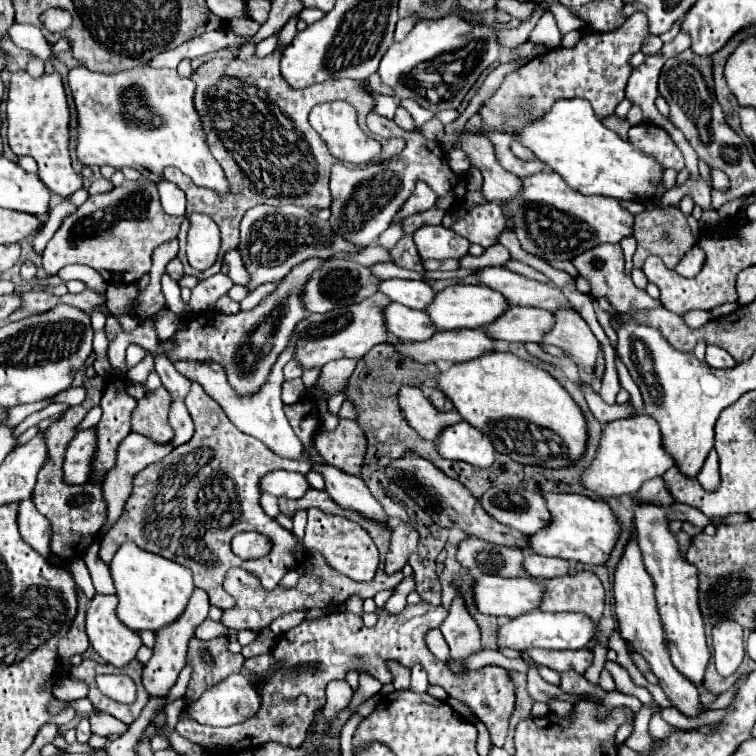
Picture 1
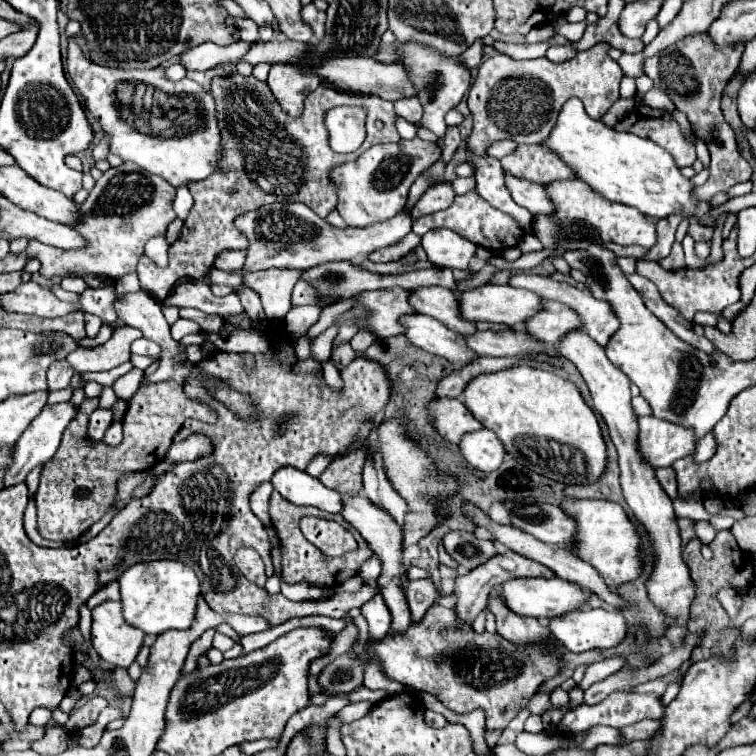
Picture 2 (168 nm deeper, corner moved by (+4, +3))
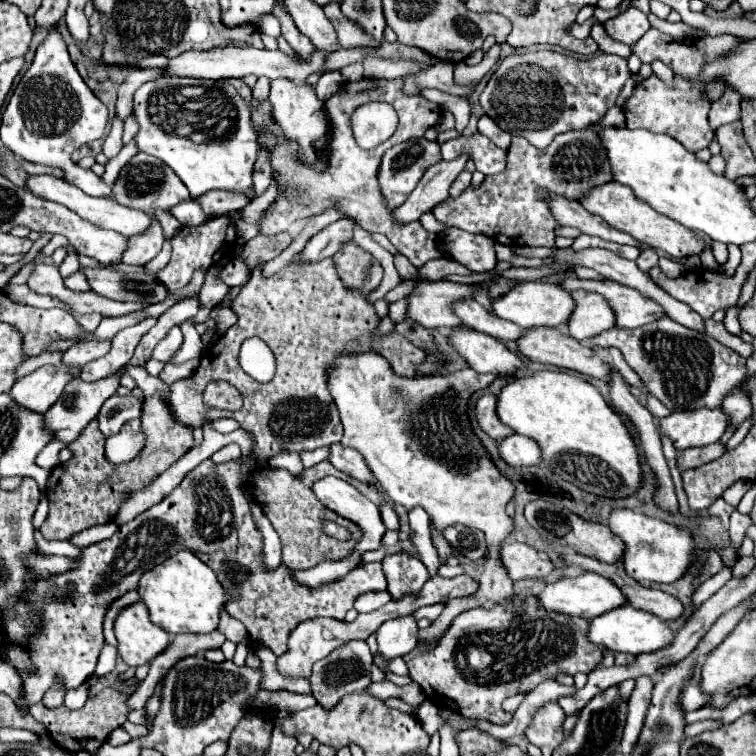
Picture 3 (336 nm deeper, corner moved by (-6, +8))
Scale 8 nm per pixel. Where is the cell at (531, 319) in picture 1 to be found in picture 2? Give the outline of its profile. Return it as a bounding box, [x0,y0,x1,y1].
[524,300,580,344]

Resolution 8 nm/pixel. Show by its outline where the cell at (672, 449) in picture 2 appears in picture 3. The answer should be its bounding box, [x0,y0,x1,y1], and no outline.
[658,407,728,451]

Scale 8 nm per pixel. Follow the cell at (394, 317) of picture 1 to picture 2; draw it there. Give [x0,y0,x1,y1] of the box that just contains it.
[400,314,476,364]

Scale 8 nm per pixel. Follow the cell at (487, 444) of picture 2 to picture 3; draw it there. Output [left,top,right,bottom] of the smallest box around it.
[498,433,542,467]

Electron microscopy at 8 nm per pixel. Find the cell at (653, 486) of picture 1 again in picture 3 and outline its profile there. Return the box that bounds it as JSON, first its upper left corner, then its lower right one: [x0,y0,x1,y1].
[678,441,726,471]

